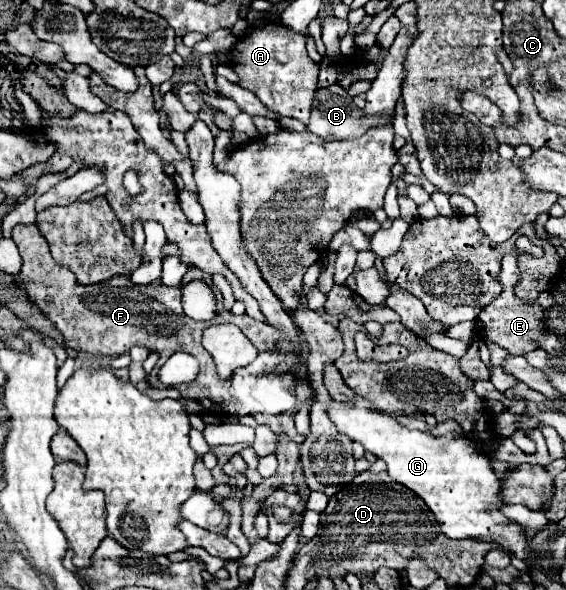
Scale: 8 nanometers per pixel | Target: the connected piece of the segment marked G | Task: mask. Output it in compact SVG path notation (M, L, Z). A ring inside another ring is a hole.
M333 401L329 417L341 433L351 437L351 441L359 441L367 451L383 459L387 463L389 477L397 479L427 503L431 513L435 513L435 519L441 525L445 537L471 537L497 543L519 559L531 561L533 553L529 547L529 535L519 523L507 519L501 513L501 507L505 505L501 497L501 481L491 469L489 459L485 459L481 447L473 445L473 441L467 437L435 437L423 431L413 431L399 425L387 413L377 413L339 401Z

